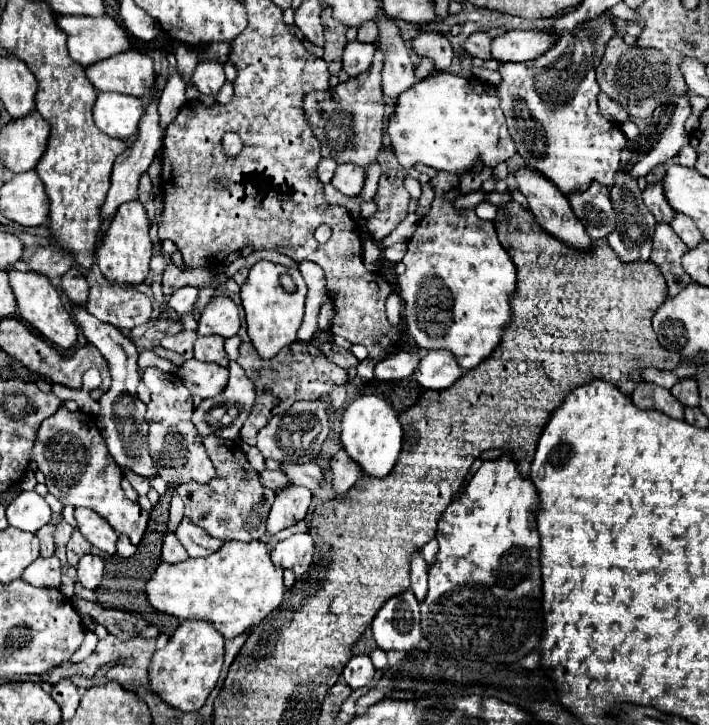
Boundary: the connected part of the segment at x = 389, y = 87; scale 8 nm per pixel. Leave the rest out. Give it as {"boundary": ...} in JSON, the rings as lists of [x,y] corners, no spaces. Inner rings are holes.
{"boundary":[[[379,9],[375,23],[379,27],[379,37],[377,37],[377,49],[383,51],[385,55],[385,65],[383,65],[383,93],[391,99],[397,99],[399,93],[409,89],[417,77],[415,77],[415,67],[409,57],[409,49],[405,47],[405,39],[401,37],[401,29],[393,19],[385,15],[383,9]]]}

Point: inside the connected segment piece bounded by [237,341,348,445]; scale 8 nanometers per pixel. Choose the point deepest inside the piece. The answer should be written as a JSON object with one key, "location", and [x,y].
{"location":[301,372]}

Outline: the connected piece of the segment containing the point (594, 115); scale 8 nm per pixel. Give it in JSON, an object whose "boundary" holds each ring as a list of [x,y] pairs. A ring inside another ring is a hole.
{"boundary":[[[603,13],[595,19],[583,21],[575,29],[575,37],[561,37],[561,41],[557,41],[553,49],[547,49],[541,57],[535,57],[527,63],[501,63],[499,67],[501,81],[495,85],[495,91],[517,151],[525,157],[525,163],[531,169],[551,179],[565,195],[571,191],[583,191],[591,181],[613,187],[613,173],[619,169],[621,149],[625,149],[625,143],[629,141],[625,133],[611,121],[603,119],[597,109],[599,85],[595,81],[595,67],[603,57],[605,43],[615,33],[613,27],[615,17]]]}

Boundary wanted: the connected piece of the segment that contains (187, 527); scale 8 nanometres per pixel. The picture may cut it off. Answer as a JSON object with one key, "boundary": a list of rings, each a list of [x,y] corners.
{"boundary":[[[189,517],[181,519],[181,523],[175,529],[175,537],[187,549],[189,557],[207,557],[223,545],[223,541],[209,537],[209,533],[205,533],[205,529],[201,529],[199,525],[193,525],[193,521],[189,521]]]}

